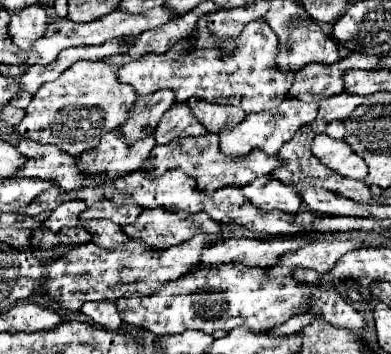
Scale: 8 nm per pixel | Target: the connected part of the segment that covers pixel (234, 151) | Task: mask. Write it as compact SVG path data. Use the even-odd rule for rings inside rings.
M287 98L287 100L283 100L283 104L275 112L253 112L253 114L247 114L247 118L237 128L233 128L233 130L225 128L219 134L219 144L221 144L221 150L227 158L243 158L243 156L247 156L247 152L251 152L255 148L273 156L273 154L279 152L279 148L287 140L291 140L291 136L303 124L313 122L315 116L317 116L317 106L315 104L303 104L301 100Z

